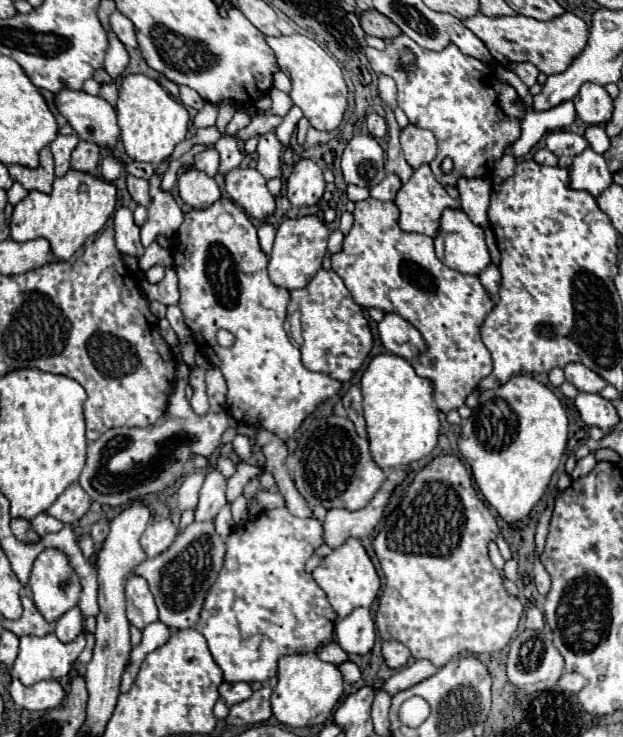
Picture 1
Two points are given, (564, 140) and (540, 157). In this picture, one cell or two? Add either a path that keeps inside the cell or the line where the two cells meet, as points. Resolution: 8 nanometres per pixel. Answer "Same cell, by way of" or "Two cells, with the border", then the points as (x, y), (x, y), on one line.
Two cells, with the border (544, 146), (547, 149), (549, 149), (549, 151), (551, 151), (553, 155), (556, 155), (558, 158), (562, 160)

